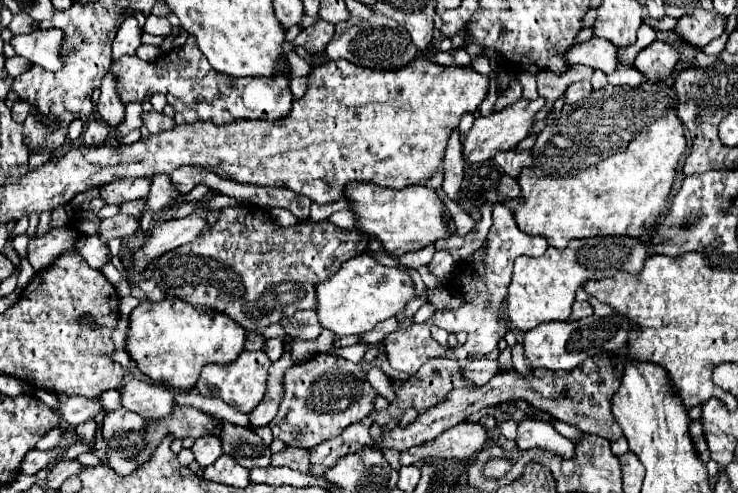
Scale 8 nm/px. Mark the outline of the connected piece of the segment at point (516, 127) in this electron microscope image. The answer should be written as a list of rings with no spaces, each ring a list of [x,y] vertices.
[[[538,97],[536,101],[526,101],[520,99],[512,105],[508,105],[504,111],[492,113],[490,117],[476,117],[474,125],[470,131],[466,131],[462,139],[462,155],[466,163],[482,163],[486,159],[492,159],[498,151],[508,151],[514,145],[518,145],[522,139],[528,137],[532,125],[534,125],[534,115],[544,107],[544,99]]]

